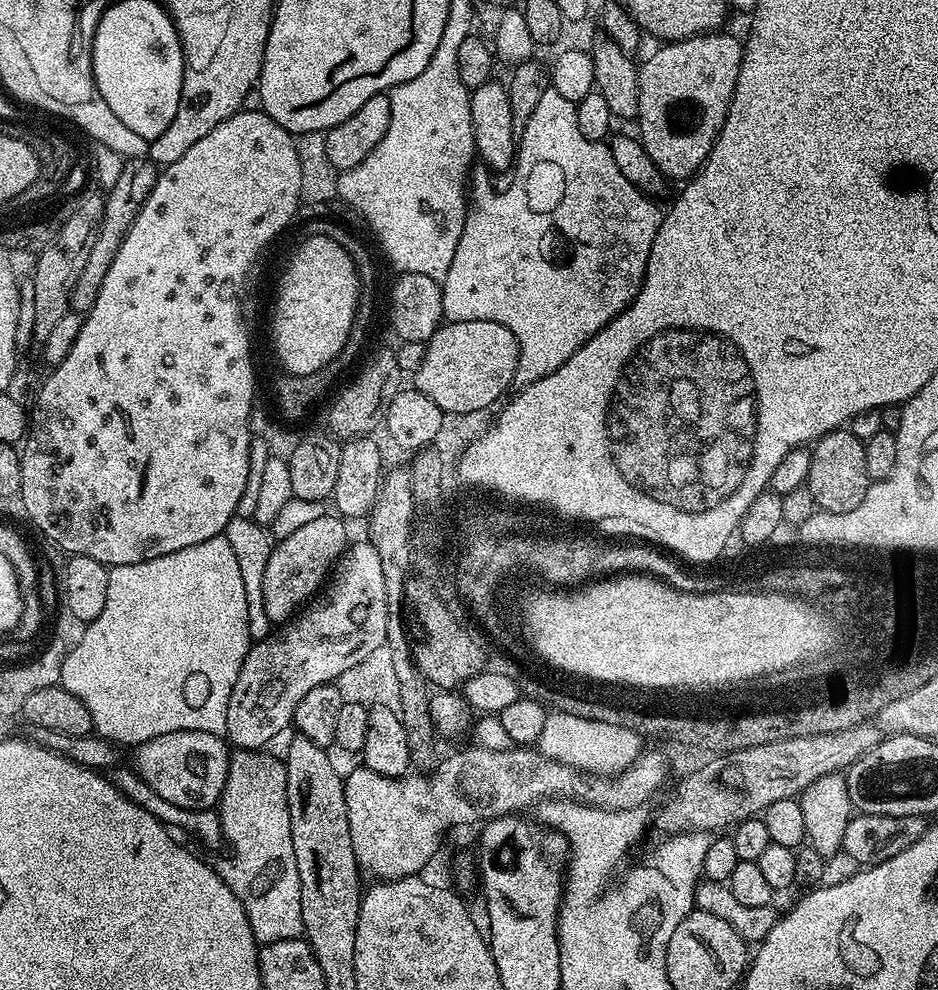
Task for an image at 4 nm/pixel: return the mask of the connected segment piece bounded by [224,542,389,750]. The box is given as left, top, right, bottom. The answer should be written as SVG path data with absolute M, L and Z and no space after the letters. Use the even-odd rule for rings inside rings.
M369 542L355 544L336 561L322 594L317 595L303 611L283 626L277 627L273 636L265 640L257 639L249 647L230 690L230 702L226 706L224 736L233 749L260 750L268 746L264 744L270 743L284 727L292 724L298 702L302 702L302 698L306 698L314 686L335 682L350 667L375 657L385 647L389 612L382 560Z

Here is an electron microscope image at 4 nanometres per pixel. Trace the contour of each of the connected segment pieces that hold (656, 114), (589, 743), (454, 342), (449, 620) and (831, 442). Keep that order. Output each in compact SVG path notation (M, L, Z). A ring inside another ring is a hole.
M717 30L661 43L660 49L639 65L638 139L665 177L684 182L695 176L726 122L744 57L741 41L726 33Z
M549 711L546 726L538 741L538 750L542 755L582 772L601 776L612 776L629 768L642 751L642 738L637 732L626 730L622 726L606 726L606 722L594 722L586 718L574 718L574 714Z
M445 322L425 343L422 366L414 373L414 388L430 398L443 413L483 412L508 387L513 387L516 371L520 369L519 357L518 338L502 322Z
M420 574L409 575L404 584L403 624L407 632L412 661L429 685L440 690L459 689L470 678L485 671L482 666L484 652L475 632L460 624L456 614L428 592L428 585L422 582Z
M847 427L827 432L811 445L810 468L807 487L813 495L815 507L822 512L846 514L858 506L866 498L866 490L870 479L866 472L865 441L854 436Z

